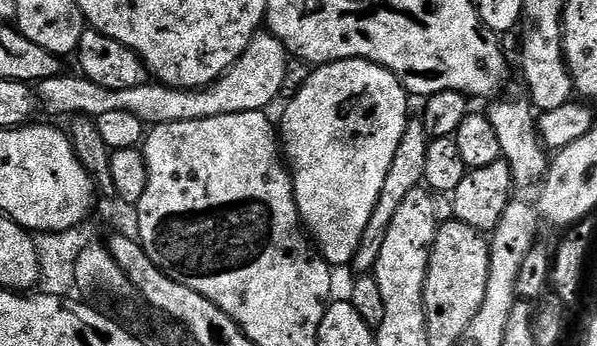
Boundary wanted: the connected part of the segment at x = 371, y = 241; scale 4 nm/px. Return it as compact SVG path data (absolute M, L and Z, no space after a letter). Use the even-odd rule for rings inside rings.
M420 119L407 120L404 135L400 135L400 147L396 147L396 155L392 158L392 167L388 167L388 175L384 179L384 187L380 187L380 199L372 211L372 219L368 219L368 227L364 227L364 235L360 239L360 247L352 262L355 274L373 274L376 263L380 259L380 247L384 247L384 238L388 236L388 227L392 227L392 219L396 215L400 203L425 182L424 166L428 159L428 147L431 137L426 134L424 123Z

